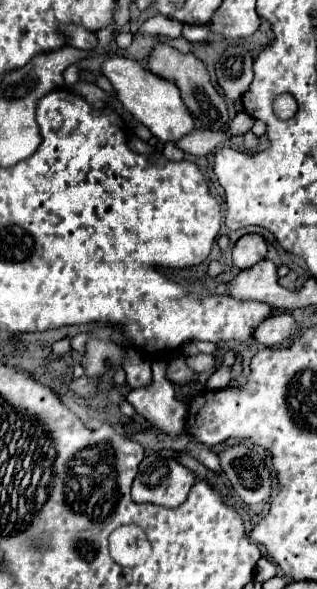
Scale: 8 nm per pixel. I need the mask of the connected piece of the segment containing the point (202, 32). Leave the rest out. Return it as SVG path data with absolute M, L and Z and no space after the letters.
M183 25L183 37L191 43L207 41L209 37L209 27L207 25Z

